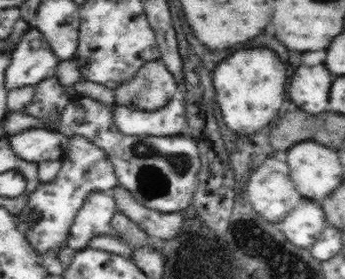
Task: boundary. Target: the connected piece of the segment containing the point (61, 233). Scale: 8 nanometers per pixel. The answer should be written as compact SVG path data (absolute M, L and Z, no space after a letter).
M73 136L69 142L66 159L62 160L62 165L57 176L49 182L38 186L27 199L27 204L20 210L21 216L29 214L38 214L38 219L33 221L24 232L26 239L30 242L33 249L39 256L50 251L57 251L61 246L67 245L71 225L73 224L77 211L83 206L89 194L95 192L109 192L118 184L117 175L114 173L113 165L107 160L105 153L99 148L93 146L90 140L82 136Z

